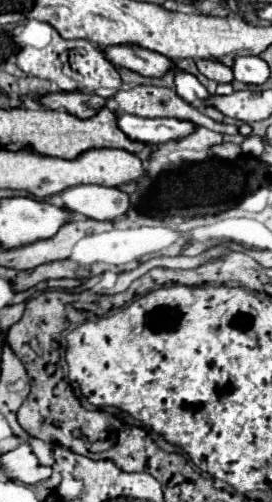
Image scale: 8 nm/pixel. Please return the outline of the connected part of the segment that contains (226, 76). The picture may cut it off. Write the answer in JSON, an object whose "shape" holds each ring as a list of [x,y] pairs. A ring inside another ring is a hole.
{"shape":[[[199,59],[197,69],[207,77],[217,83],[229,83],[233,81],[233,71],[227,65],[221,65],[219,61],[209,61],[209,59]]]}

